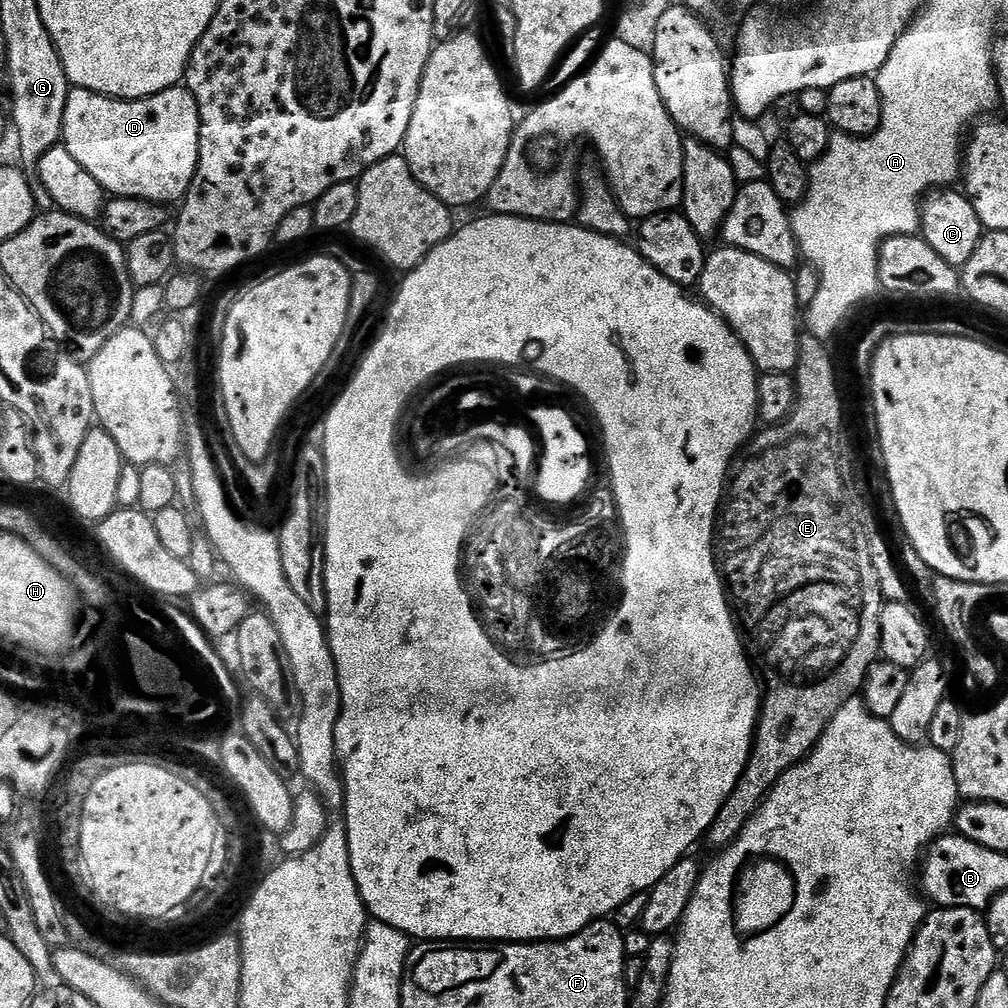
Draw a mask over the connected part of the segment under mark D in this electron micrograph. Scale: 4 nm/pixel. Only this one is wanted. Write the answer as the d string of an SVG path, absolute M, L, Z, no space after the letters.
M184 86L167 88L164 92L147 96L141 100L116 100L113 96L103 96L85 88L73 87L65 110L62 147L70 150L70 154L74 154L74 158L78 162L82 162L82 166L86 166L86 170L90 170L90 174L94 174L94 178L98 178L98 182L104 187L105 193L112 196L133 196L139 200L153 200L156 204L168 206L171 205L171 200L176 200L175 202L183 201L196 173L198 150L200 149L200 111L198 110L198 102L194 98L194 94Z

